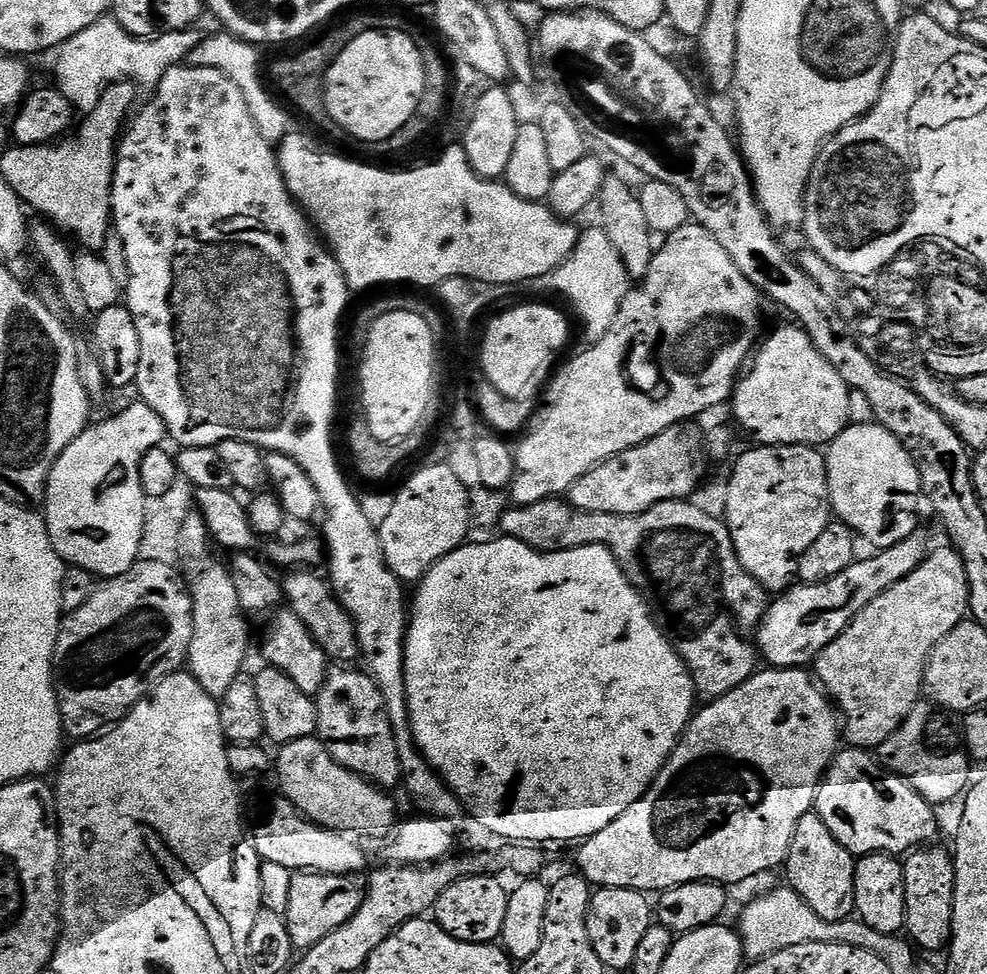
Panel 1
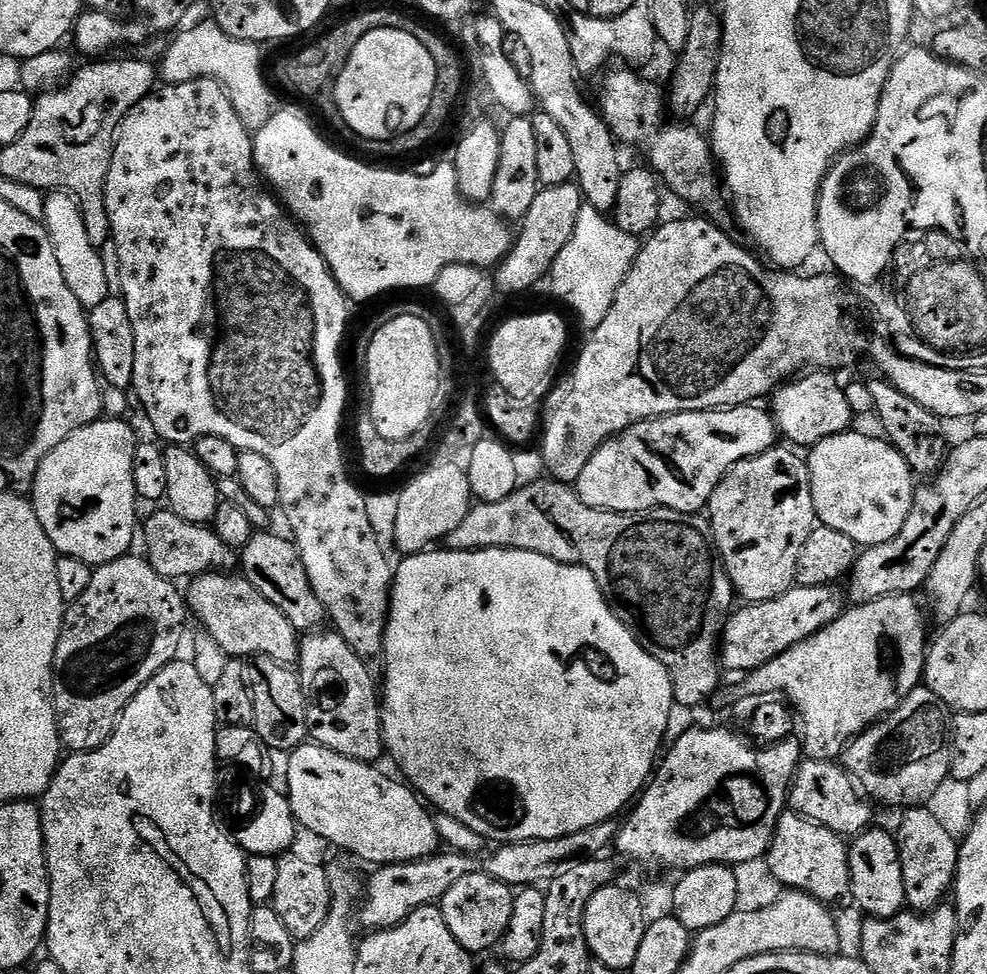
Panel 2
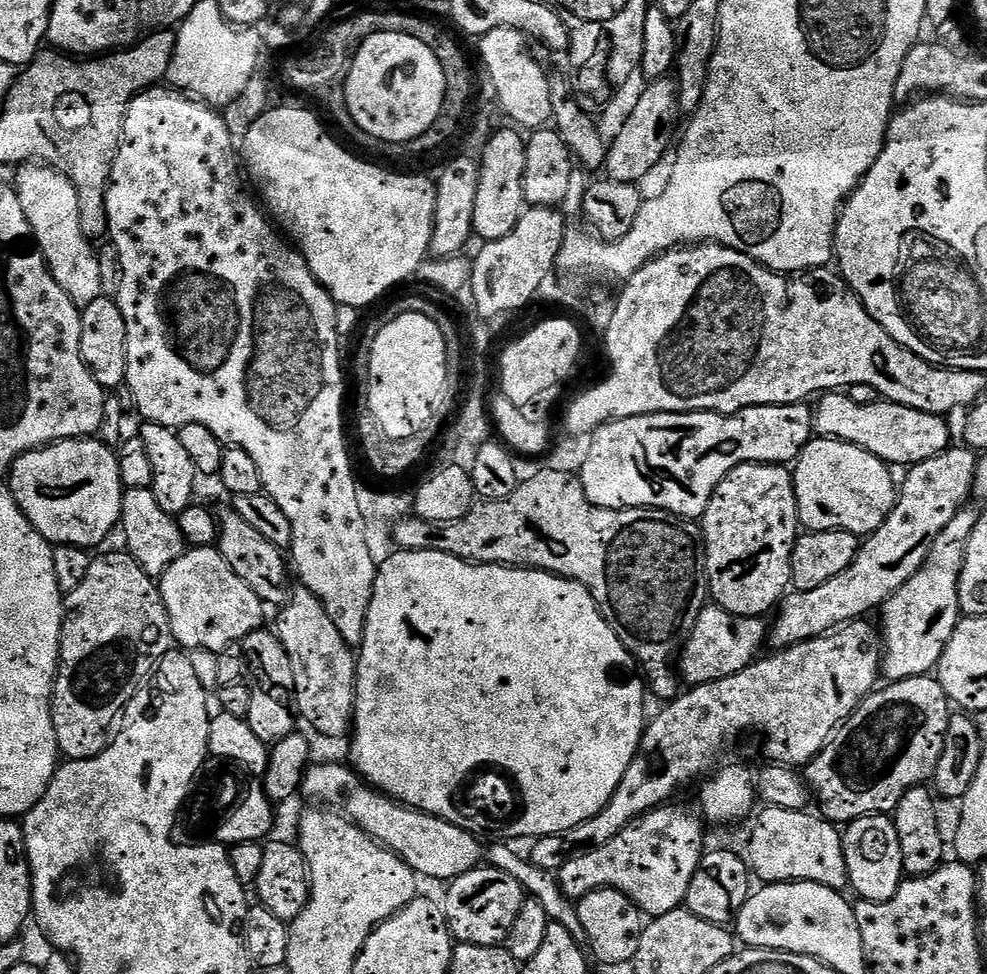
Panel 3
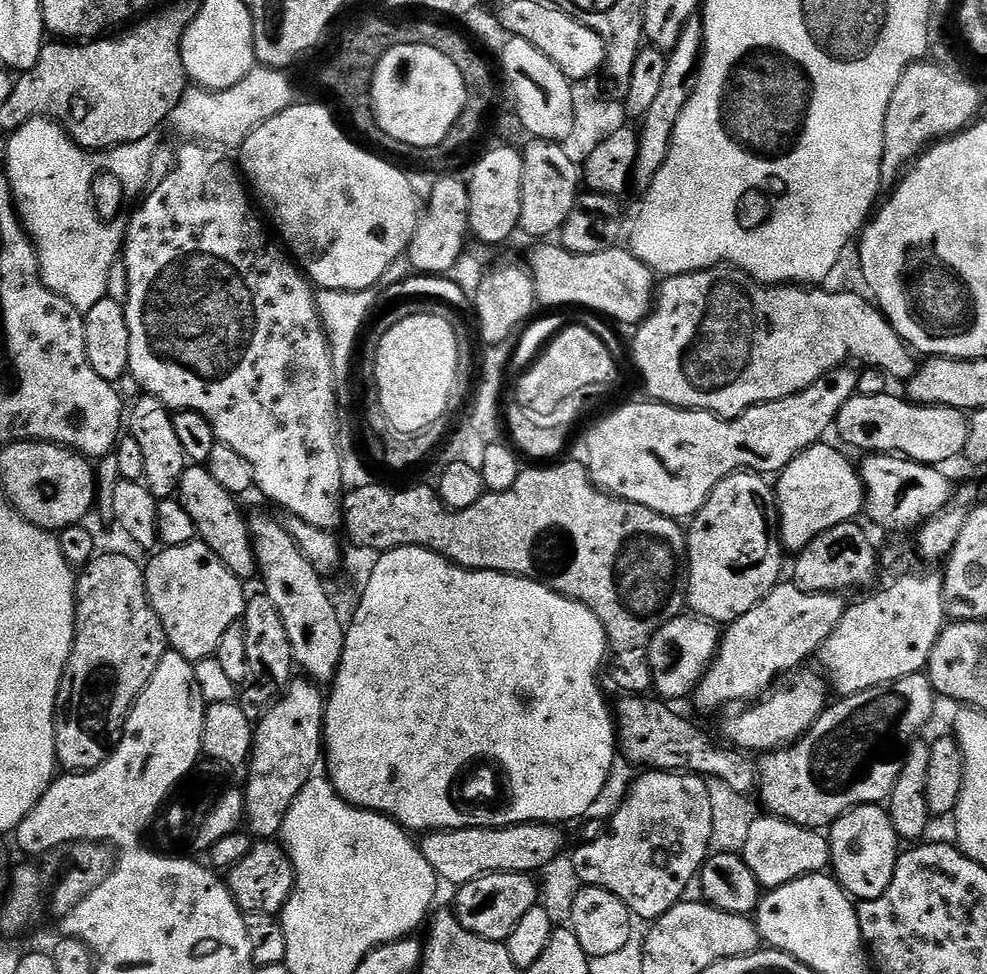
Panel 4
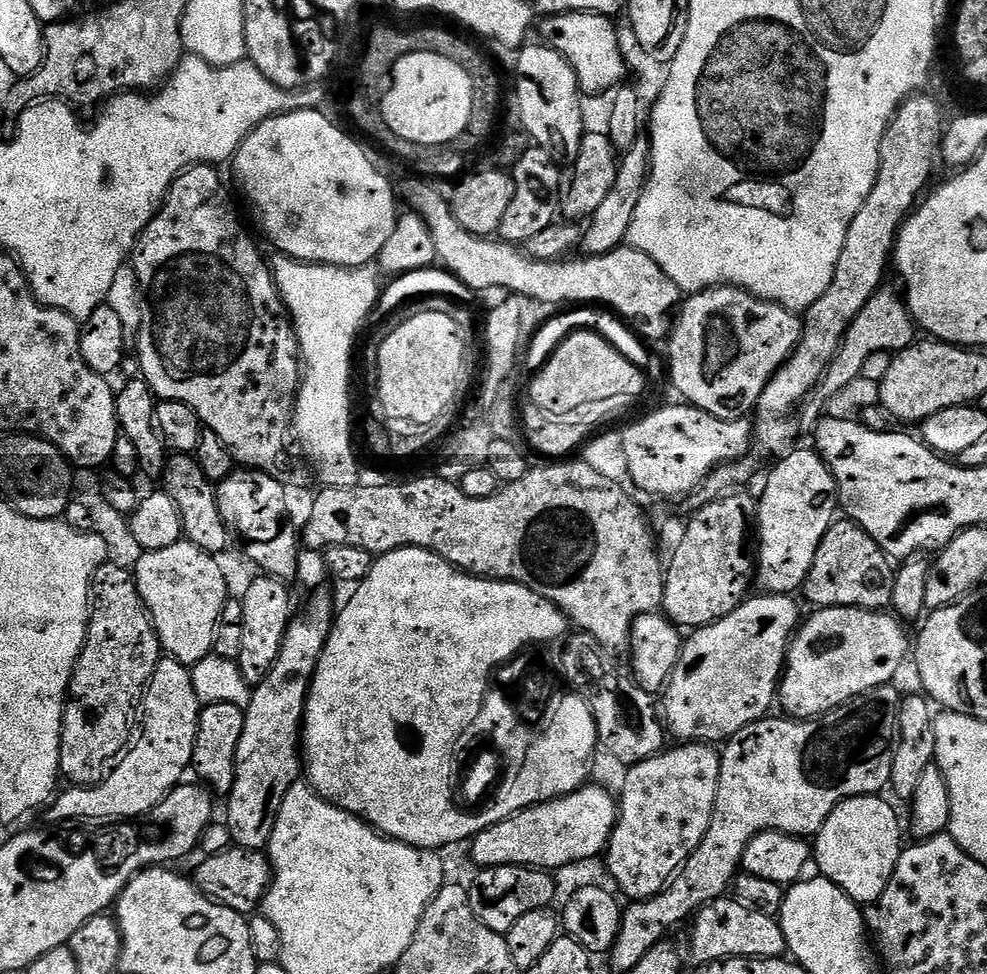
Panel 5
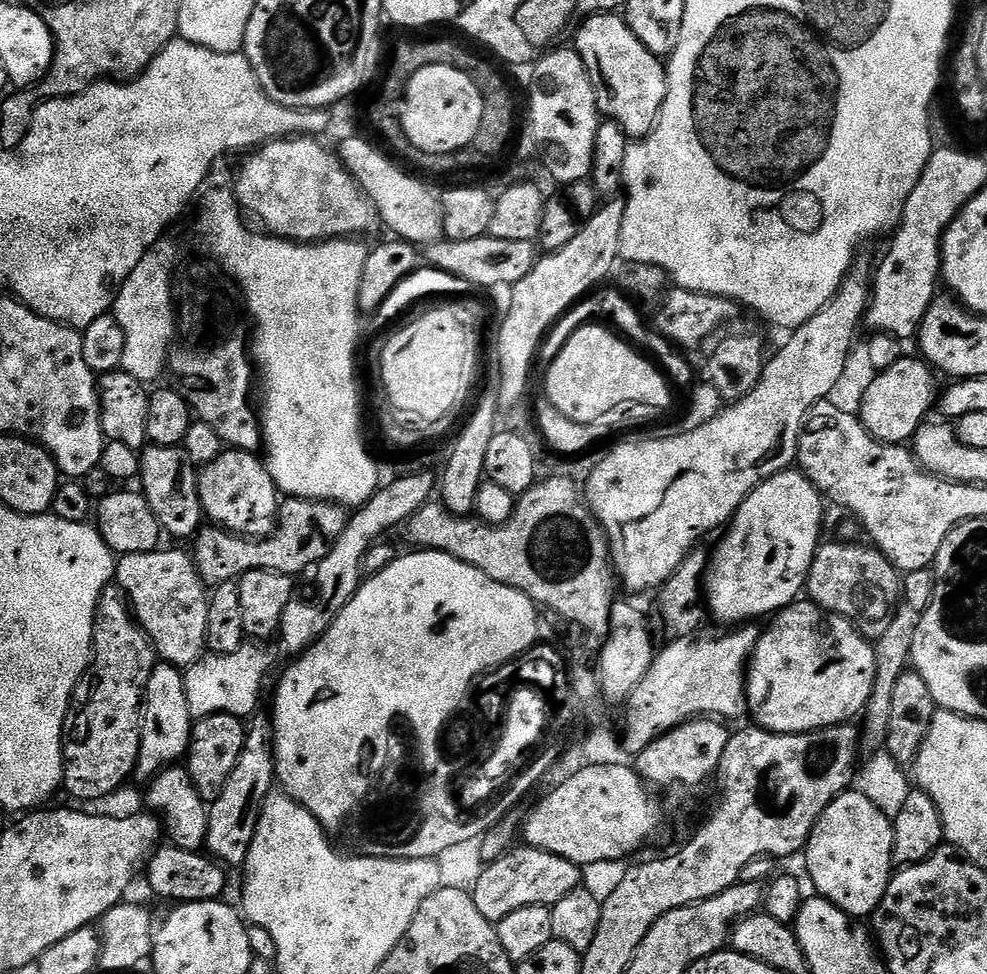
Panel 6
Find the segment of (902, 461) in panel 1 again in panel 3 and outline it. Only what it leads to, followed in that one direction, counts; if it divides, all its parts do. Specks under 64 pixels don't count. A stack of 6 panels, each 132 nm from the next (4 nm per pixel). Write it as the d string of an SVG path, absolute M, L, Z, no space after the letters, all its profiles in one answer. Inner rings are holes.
M814 438L796 457L792 472L801 525L808 532L842 530L843 532L853 532L854 535L861 538L871 536L878 530L878 526L882 526L882 522L886 522L886 518L894 510L898 499L898 484L897 481L892 481L892 472L893 469L884 461L858 446L841 440Z

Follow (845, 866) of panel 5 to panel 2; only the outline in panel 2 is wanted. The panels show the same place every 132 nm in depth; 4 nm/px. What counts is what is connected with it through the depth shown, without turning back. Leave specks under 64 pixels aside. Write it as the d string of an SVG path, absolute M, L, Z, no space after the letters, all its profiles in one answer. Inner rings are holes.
M877 826L869 827L851 841L848 850L850 878L852 879L851 899L869 917L885 920L897 916L905 907L904 887L902 886L902 862L898 854L895 835L883 832Z

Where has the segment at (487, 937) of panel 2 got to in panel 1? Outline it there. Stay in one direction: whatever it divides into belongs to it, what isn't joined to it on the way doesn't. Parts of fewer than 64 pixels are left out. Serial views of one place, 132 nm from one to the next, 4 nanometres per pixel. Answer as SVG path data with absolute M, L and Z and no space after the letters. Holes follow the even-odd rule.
M467 876L458 882L454 882L454 886L442 890L434 909L434 919L437 926L446 934L450 934L462 942L491 944L499 941L502 934L502 922L506 922L506 906L508 905L509 894L509 889L507 887L503 888L499 884L500 882L494 876Z

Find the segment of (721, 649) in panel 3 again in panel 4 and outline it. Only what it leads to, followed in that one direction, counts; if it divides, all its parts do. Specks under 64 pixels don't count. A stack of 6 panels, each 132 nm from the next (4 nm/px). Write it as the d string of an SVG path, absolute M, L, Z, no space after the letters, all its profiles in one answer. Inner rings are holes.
M681 614L663 624L654 634L648 651L655 695L668 702L684 700L687 696L689 699L700 685L700 679L712 667L716 653L720 650L721 635L717 625L692 614Z

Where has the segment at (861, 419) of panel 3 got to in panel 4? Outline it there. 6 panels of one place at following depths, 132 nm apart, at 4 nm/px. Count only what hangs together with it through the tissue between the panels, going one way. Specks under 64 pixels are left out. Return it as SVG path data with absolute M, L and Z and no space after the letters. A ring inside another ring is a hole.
M903 395L892 396L852 396L846 406L838 414L834 428L840 436L852 448L861 448L864 454L891 454L893 456L905 456L907 460L913 460L919 464L931 464L944 466L947 460L959 457L966 446L966 434L968 433L968 416L958 408L942 408L938 404L913 404Z

